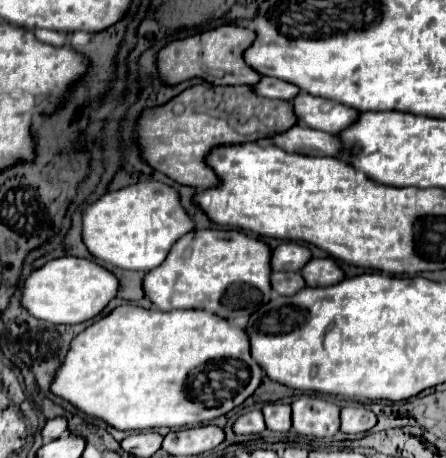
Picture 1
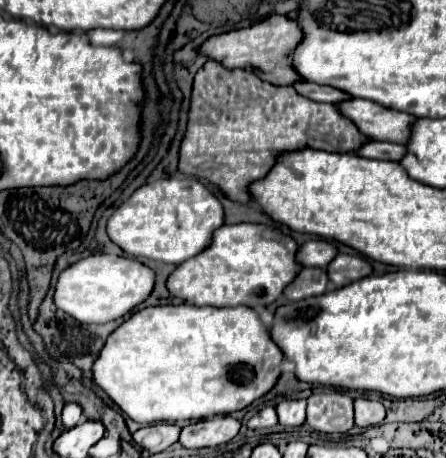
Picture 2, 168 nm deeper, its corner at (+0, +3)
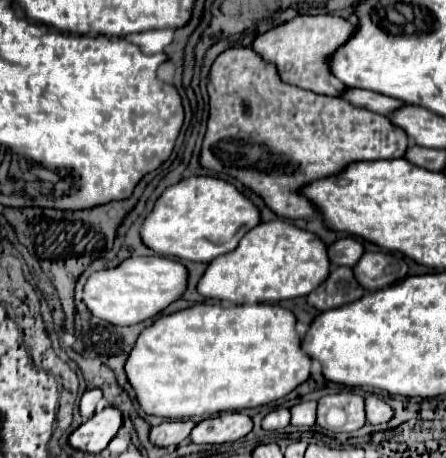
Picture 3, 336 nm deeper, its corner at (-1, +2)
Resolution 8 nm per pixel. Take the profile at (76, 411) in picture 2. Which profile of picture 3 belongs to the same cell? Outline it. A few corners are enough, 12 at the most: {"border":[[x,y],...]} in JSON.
{"border":[[93,388],[81,396],[79,414],[91,418],[101,402],[101,390]]}

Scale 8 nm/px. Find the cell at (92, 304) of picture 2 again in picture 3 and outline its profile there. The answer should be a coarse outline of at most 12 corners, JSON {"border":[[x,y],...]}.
{"border":[[131,256],[91,274],[81,300],[131,326],[181,296],[187,270]]}

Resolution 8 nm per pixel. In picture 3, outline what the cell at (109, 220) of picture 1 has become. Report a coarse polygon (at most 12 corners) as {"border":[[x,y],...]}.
{"border":[[191,176],[141,224],[159,256],[209,264],[259,224],[233,184]]}

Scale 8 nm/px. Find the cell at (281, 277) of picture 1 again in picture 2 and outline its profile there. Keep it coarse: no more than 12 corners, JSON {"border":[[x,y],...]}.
{"border":[[304,267],[284,291],[288,301],[324,295],[330,289],[328,273]]}

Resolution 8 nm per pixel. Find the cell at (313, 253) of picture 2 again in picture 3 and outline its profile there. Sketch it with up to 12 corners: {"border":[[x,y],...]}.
{"border":[[355,238],[327,246],[331,266],[353,266],[363,254]]}

